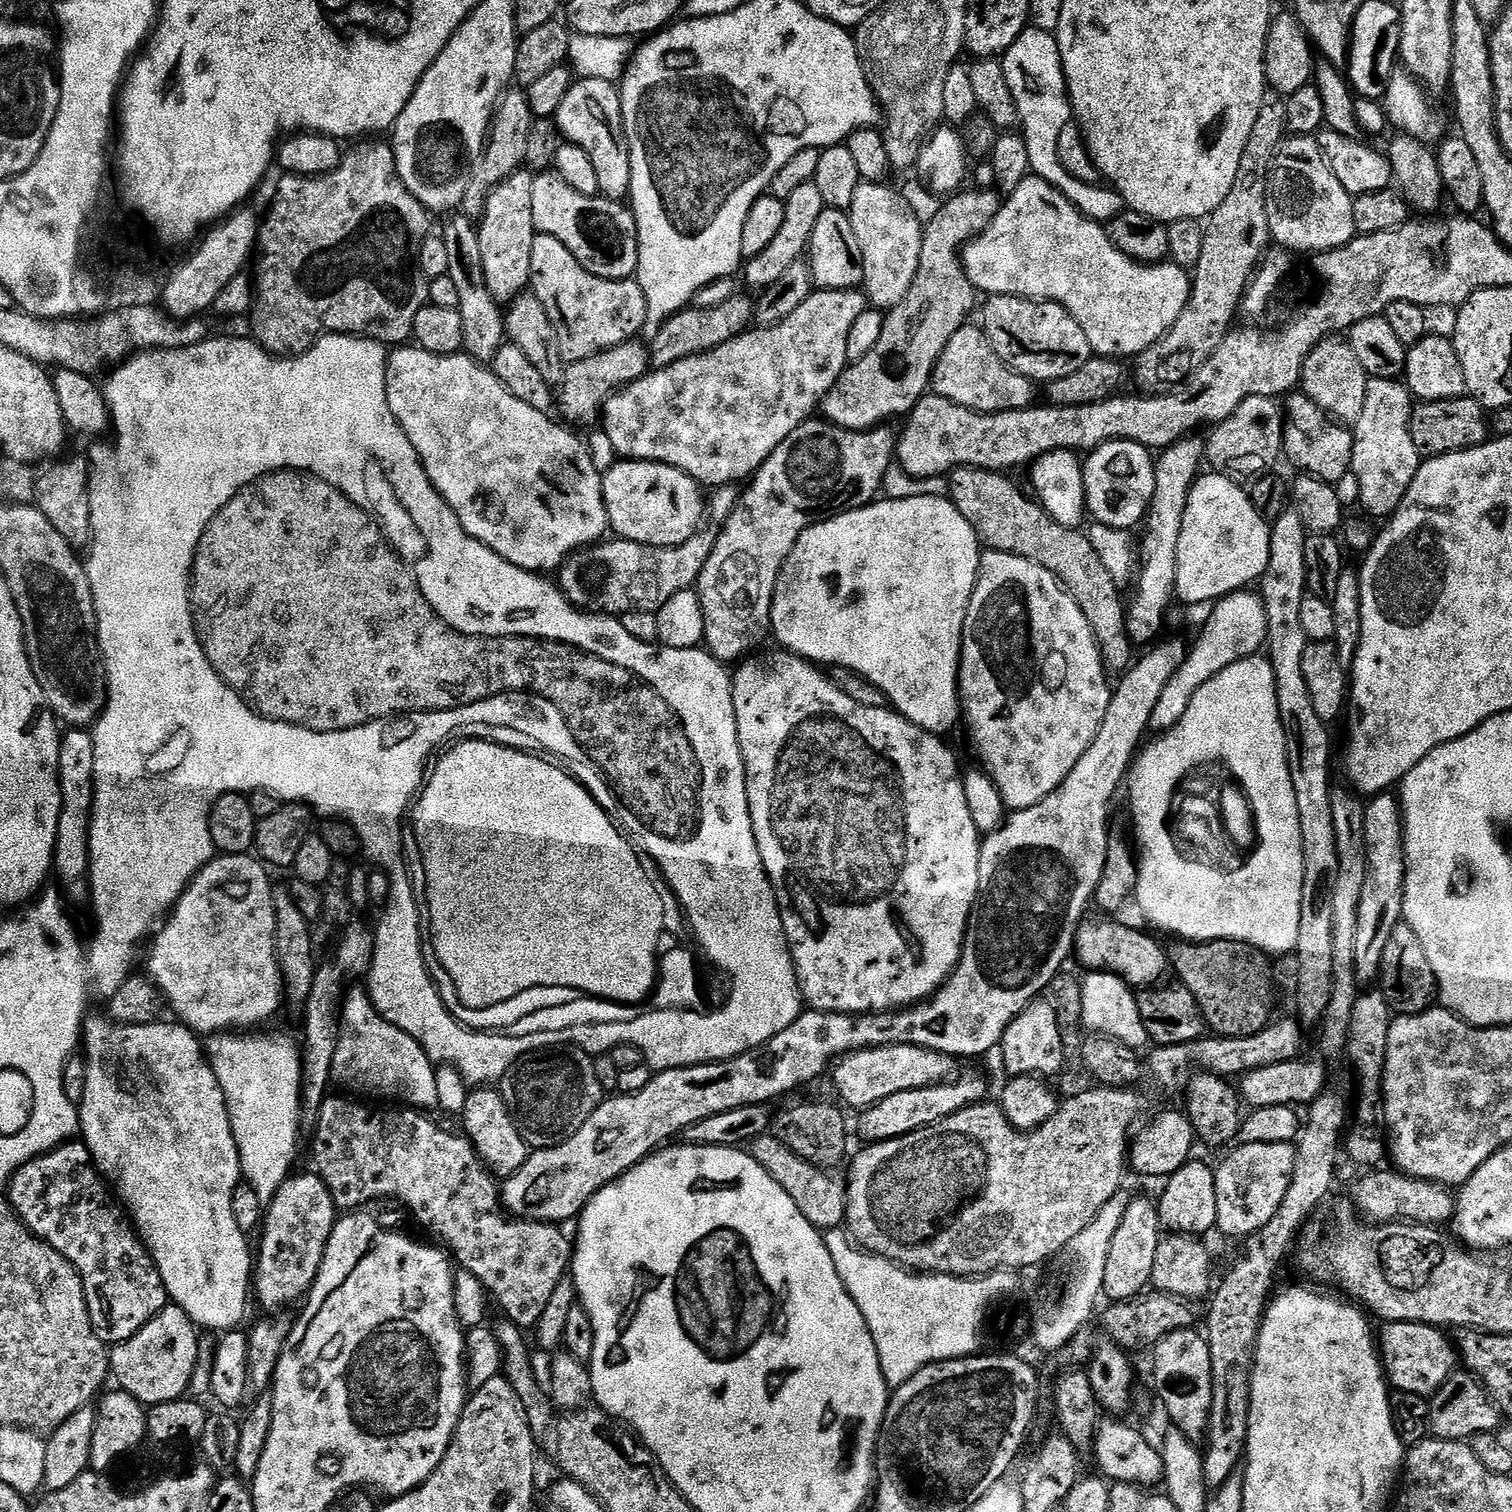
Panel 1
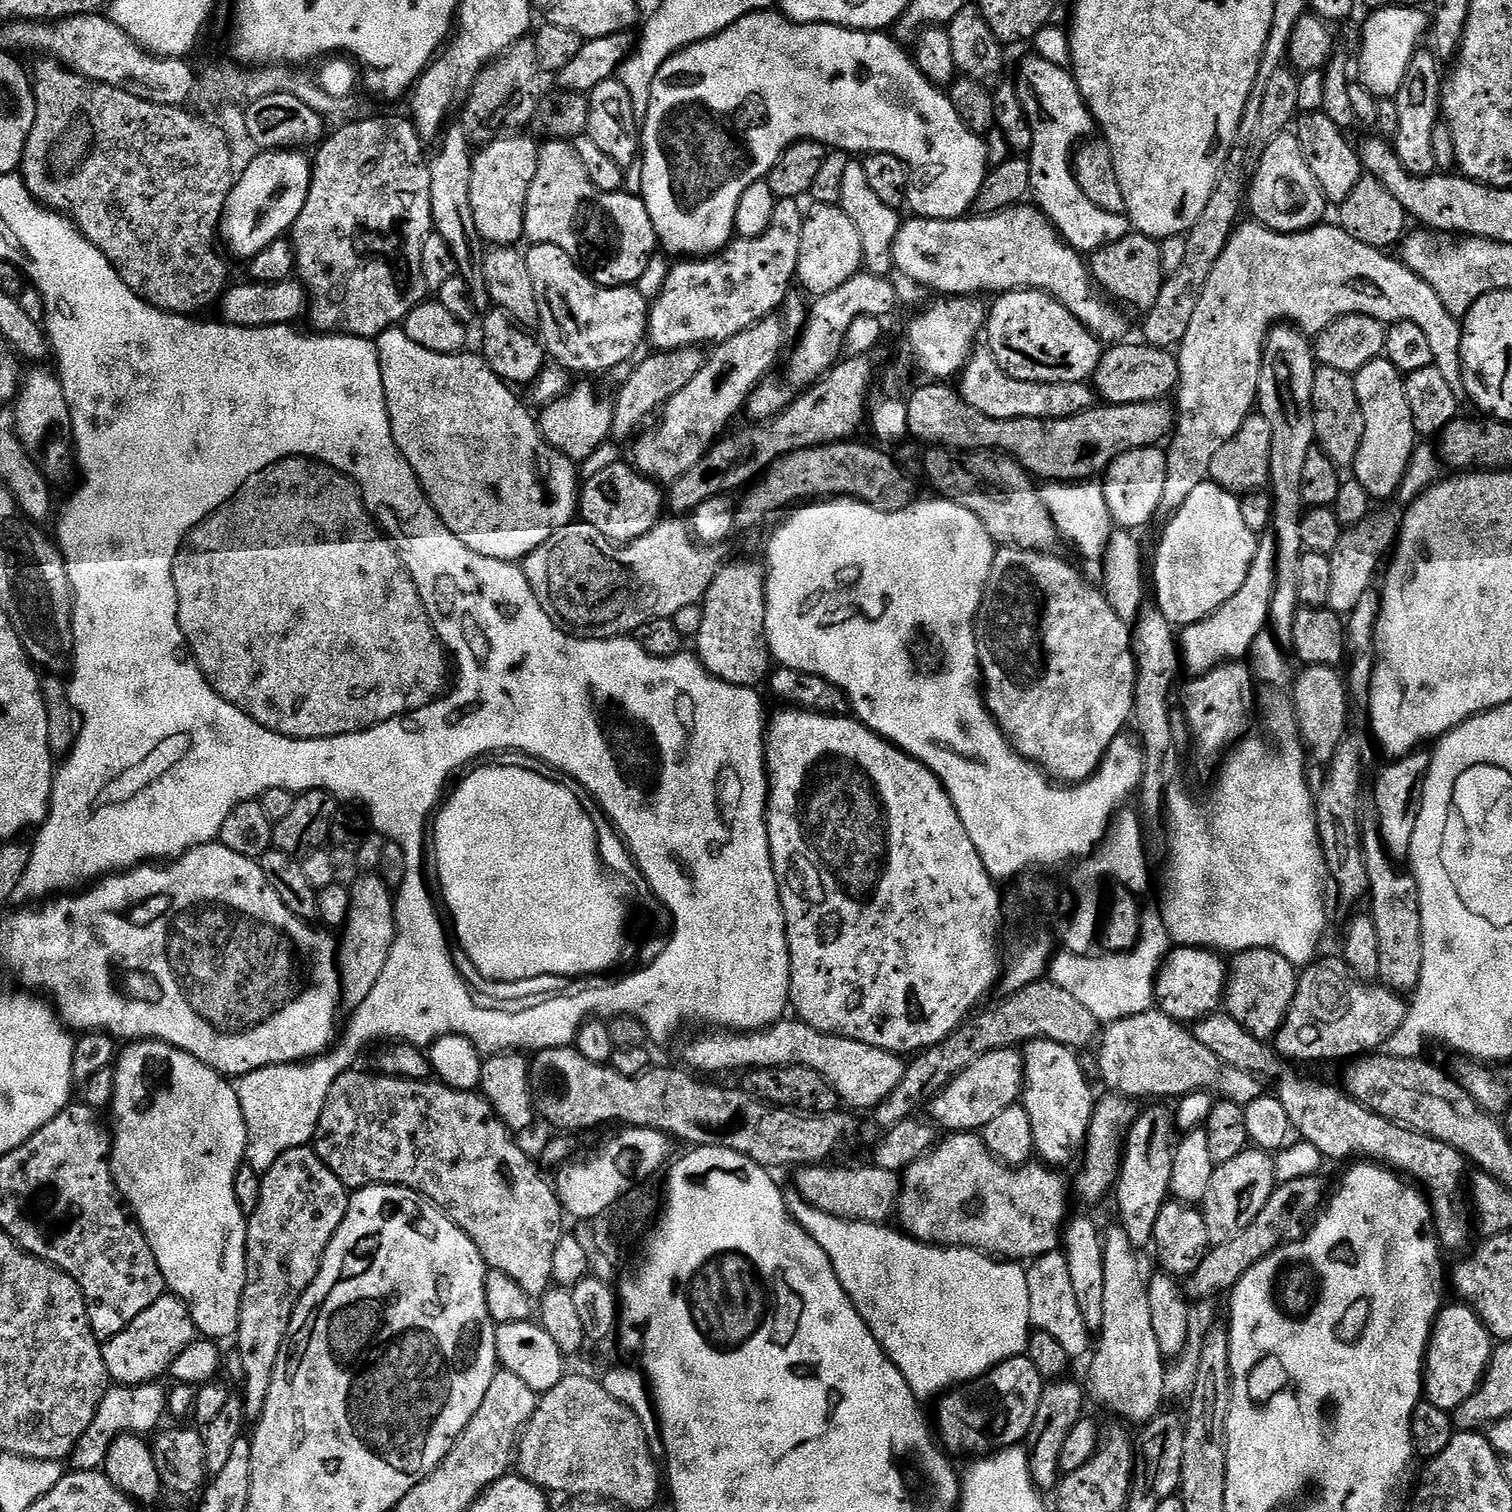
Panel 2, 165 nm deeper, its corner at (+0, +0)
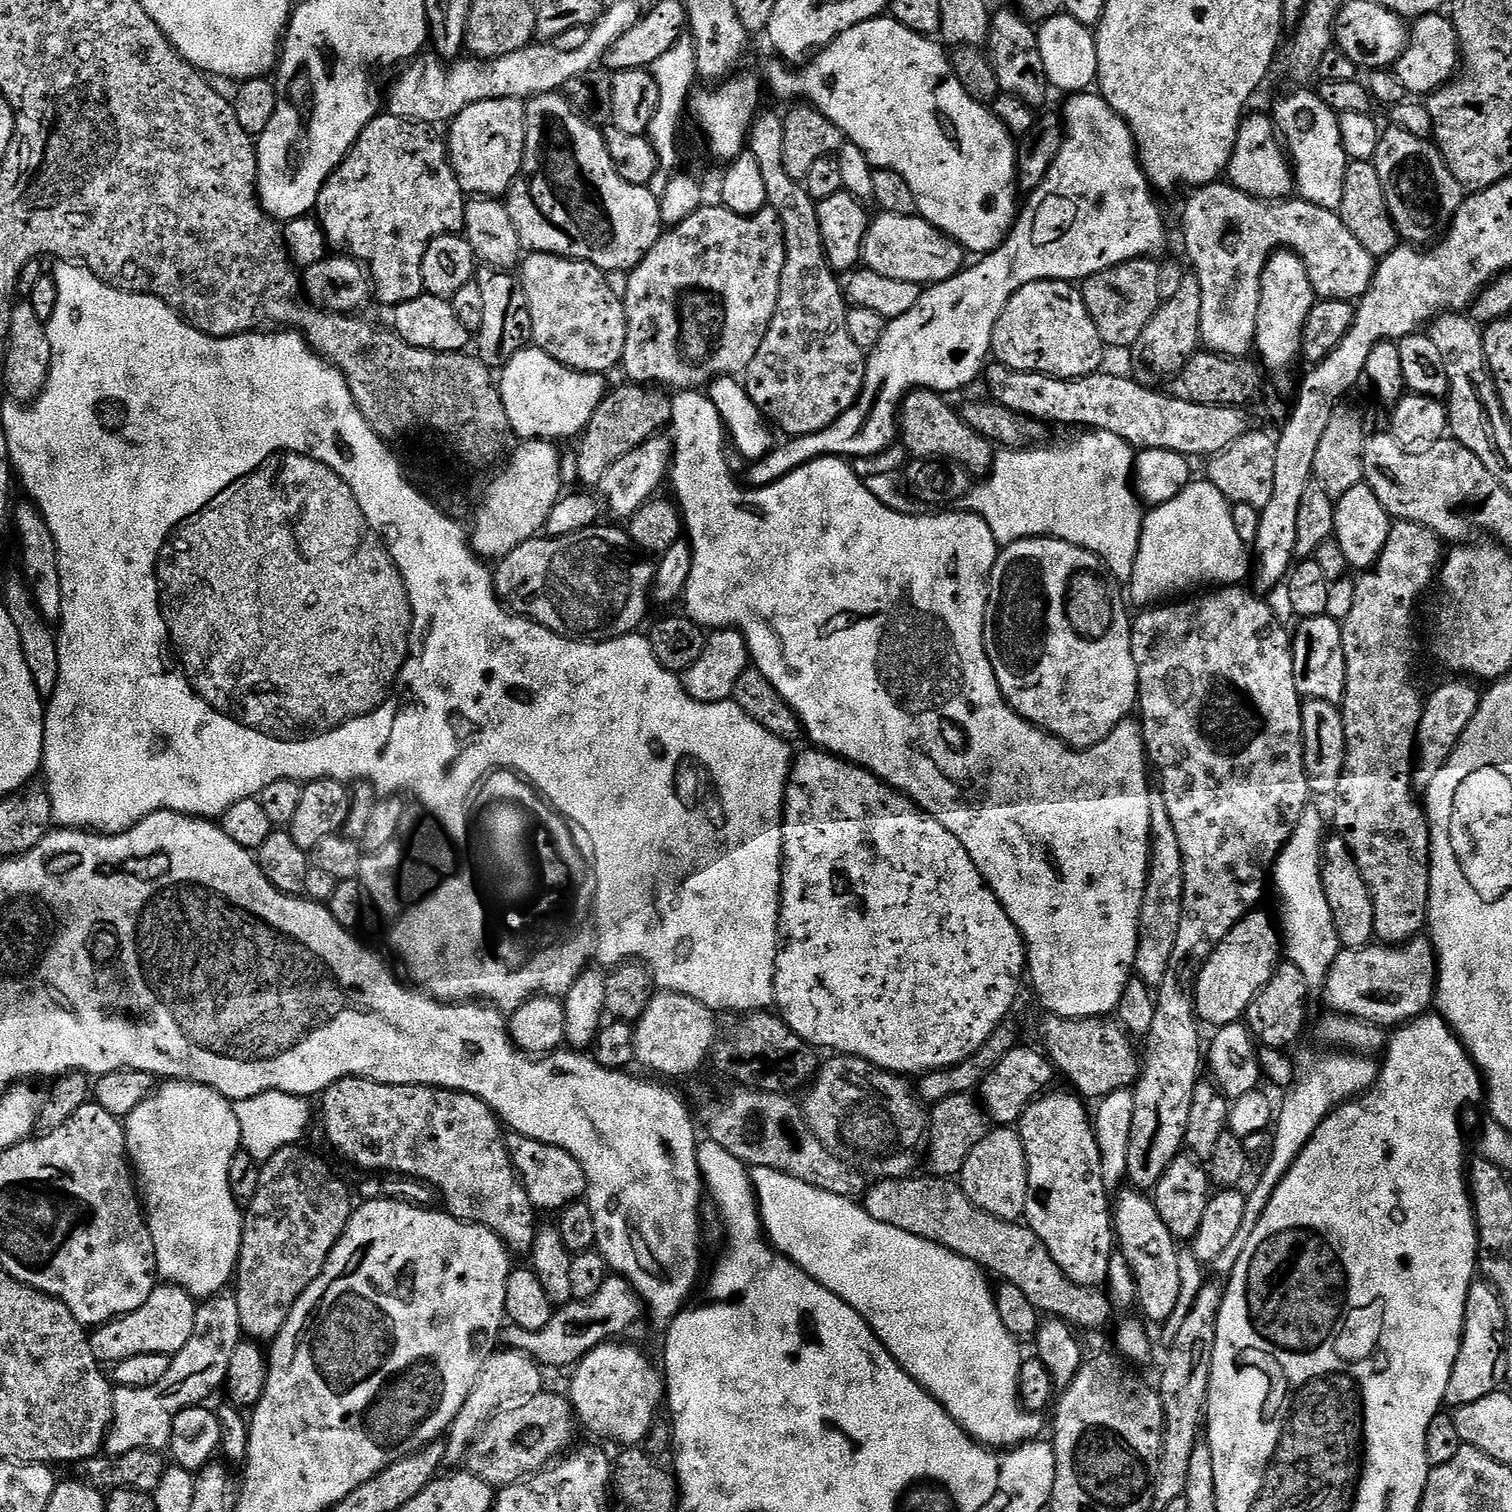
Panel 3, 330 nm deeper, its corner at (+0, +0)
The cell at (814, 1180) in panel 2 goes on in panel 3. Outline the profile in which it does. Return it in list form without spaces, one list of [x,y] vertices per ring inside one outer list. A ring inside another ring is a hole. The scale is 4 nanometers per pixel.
[[[916,1179],[875,1181],[863,1193],[863,1208],[870,1218],[878,1218],[878,1222],[886,1222],[886,1226],[898,1226],[898,1230],[906,1230],[906,1234],[934,1242],[974,1262],[985,1273],[1001,1276],[999,1279],[1003,1283],[1018,1286],[1042,1314],[1065,1320],[1080,1330],[1107,1326],[1114,1313],[1111,1299],[1103,1291],[1070,1282],[1070,1278],[1062,1274],[1058,1262],[1050,1258],[1050,1250],[1046,1250],[1042,1238],[1038,1238],[1027,1223],[986,1214],[986,1210],[970,1202],[955,1179]]]

